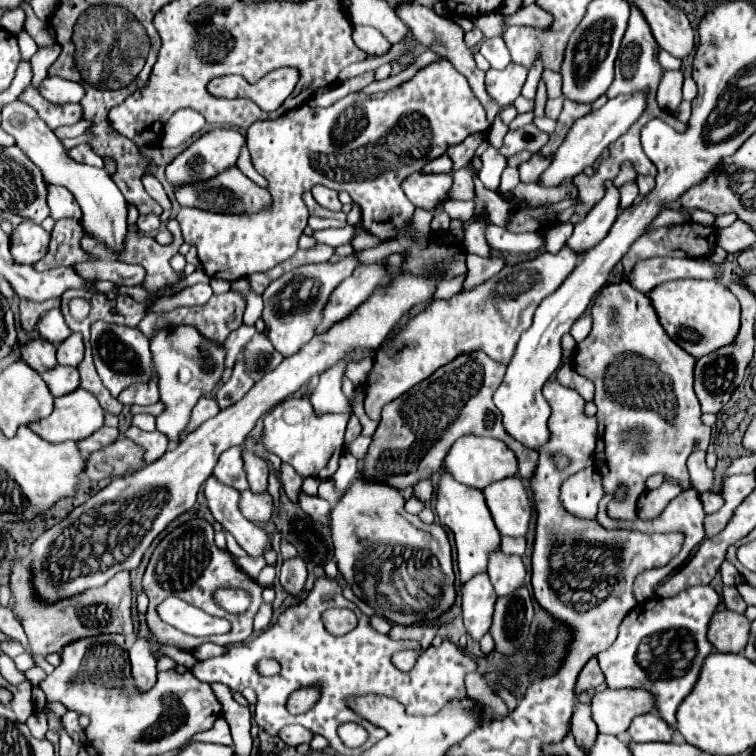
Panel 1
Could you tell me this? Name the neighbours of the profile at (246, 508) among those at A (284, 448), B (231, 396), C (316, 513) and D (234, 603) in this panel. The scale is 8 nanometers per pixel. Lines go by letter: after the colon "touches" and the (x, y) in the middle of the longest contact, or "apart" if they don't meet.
A: apart
B: apart
C: apart
D: apart

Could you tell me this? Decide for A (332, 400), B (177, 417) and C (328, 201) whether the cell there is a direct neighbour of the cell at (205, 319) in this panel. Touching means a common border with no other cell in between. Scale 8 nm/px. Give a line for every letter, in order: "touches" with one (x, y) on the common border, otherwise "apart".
A: apart
B: touches (188, 325)
C: apart

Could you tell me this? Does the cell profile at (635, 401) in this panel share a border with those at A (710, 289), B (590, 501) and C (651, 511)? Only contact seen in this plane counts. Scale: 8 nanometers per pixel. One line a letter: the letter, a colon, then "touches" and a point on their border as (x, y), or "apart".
A: touches (665, 330)
B: touches (600, 477)
C: touches (676, 482)

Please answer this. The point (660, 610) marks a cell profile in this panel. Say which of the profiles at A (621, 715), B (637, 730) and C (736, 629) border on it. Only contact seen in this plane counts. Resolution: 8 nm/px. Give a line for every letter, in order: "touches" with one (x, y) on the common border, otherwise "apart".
A: touches (637, 688)
B: touches (663, 719)
C: touches (707, 629)

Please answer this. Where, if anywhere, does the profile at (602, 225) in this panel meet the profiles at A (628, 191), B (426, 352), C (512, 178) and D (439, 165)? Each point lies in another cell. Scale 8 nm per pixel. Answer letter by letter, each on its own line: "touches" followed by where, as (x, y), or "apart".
A: touches (618, 200)
B: touches (573, 251)
C: apart
D: apart

